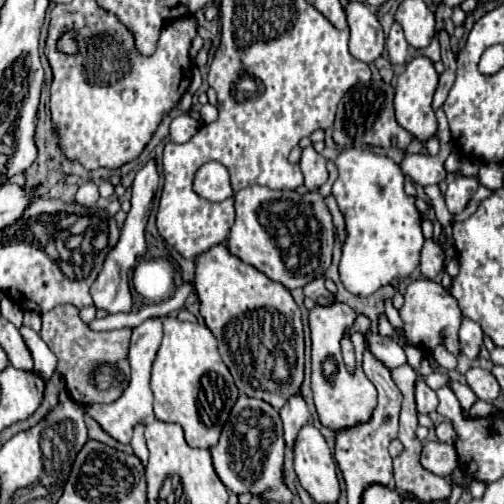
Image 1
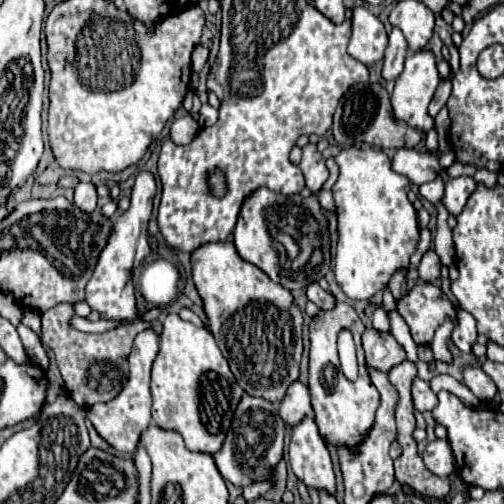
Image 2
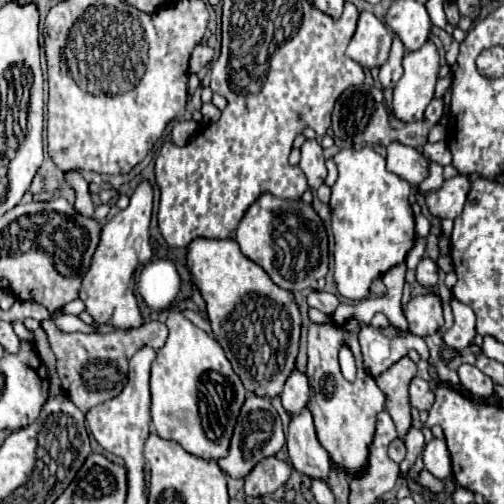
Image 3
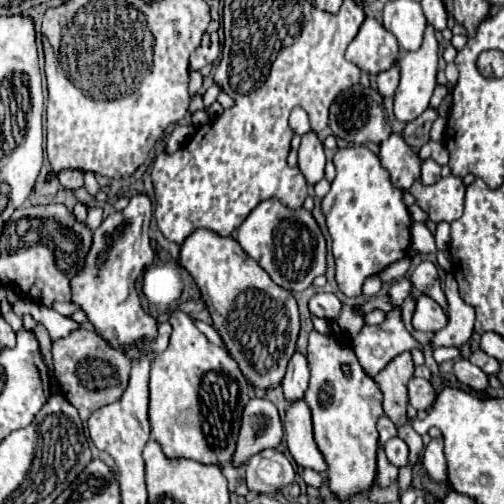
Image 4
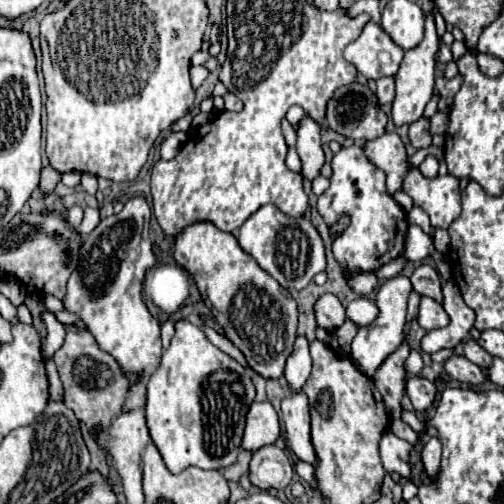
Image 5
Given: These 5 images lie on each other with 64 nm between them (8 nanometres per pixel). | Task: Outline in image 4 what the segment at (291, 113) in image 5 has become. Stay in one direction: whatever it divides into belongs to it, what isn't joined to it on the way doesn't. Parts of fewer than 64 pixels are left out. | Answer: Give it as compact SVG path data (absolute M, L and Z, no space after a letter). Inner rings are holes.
M296 108L296 110L290 114L290 124L292 124L294 132L300 134L300 136L312 132L312 130L310 130L310 124L308 124L308 116L306 116L306 112L304 112L302 108Z

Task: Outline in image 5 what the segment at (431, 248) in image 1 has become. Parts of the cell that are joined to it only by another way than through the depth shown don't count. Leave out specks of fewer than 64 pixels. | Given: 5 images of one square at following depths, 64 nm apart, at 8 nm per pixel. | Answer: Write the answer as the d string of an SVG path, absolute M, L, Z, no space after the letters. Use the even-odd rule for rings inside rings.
M420 264L414 274L410 276L414 290L420 296L430 296L436 302L442 302L442 288L440 288L440 274L430 264Z

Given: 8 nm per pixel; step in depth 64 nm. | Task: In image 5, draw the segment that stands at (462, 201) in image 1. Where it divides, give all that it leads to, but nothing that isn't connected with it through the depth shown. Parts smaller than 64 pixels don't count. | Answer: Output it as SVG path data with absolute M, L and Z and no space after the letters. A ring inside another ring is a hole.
M412 168L402 190L430 216L432 228L448 228L462 212L460 182L452 174L424 178L418 168Z

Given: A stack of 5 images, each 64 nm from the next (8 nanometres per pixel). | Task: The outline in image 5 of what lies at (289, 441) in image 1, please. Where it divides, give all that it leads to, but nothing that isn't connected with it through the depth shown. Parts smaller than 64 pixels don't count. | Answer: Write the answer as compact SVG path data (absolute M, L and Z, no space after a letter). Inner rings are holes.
M298 336L296 344L294 344L294 352L290 354L290 358L286 362L286 372L284 372L292 392L302 390L302 386L306 384L306 380L310 376L310 366L312 366L312 360L308 354L308 340L304 336Z

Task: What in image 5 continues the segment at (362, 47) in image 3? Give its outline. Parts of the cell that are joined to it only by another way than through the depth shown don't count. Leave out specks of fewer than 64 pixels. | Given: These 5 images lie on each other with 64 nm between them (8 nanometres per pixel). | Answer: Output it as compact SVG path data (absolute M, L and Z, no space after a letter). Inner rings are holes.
M368 22L358 40L344 50L344 58L352 62L360 74L372 80L394 76L403 56L404 50L376 22Z

